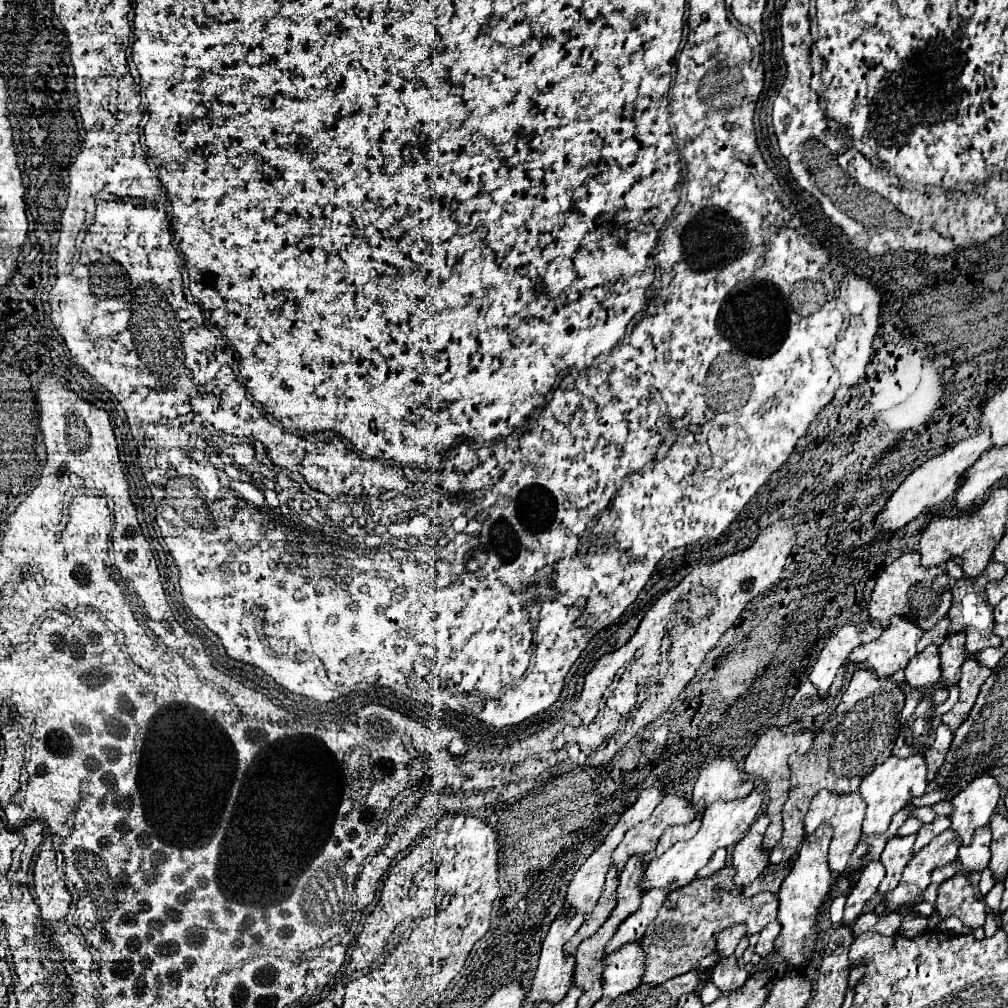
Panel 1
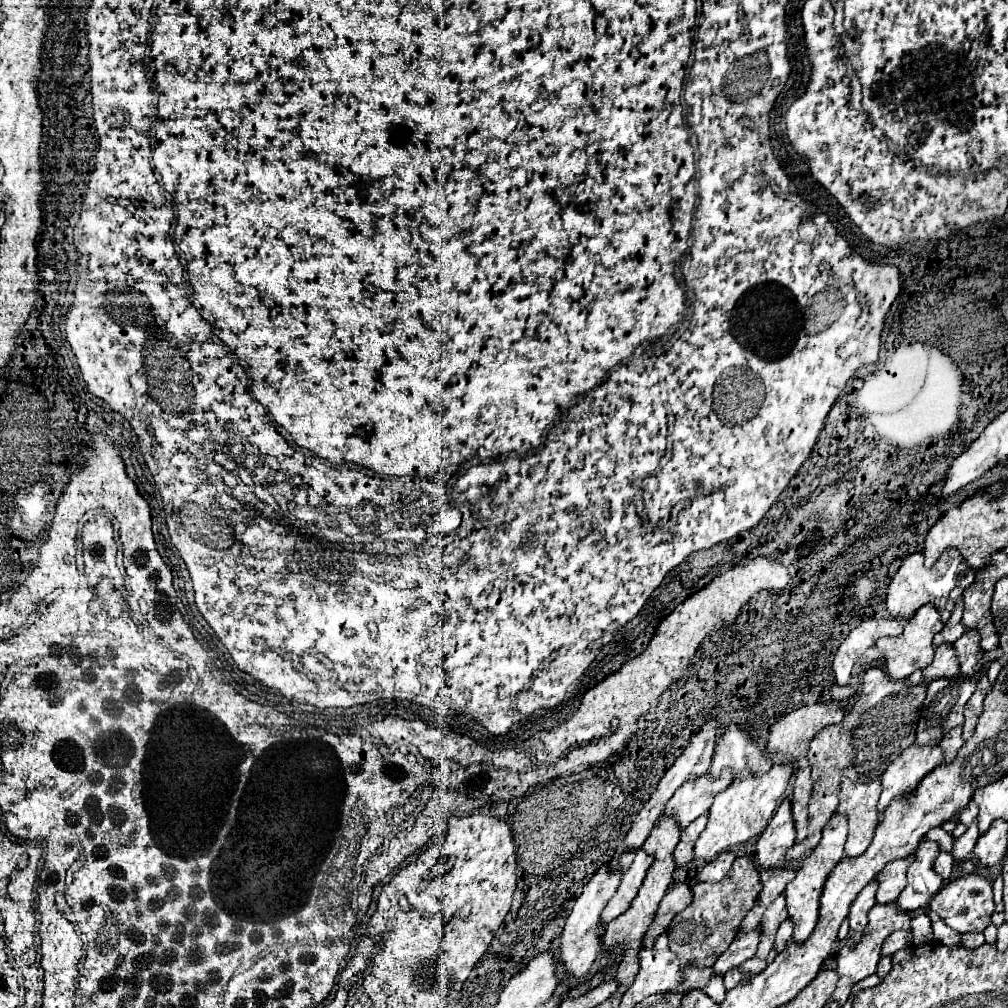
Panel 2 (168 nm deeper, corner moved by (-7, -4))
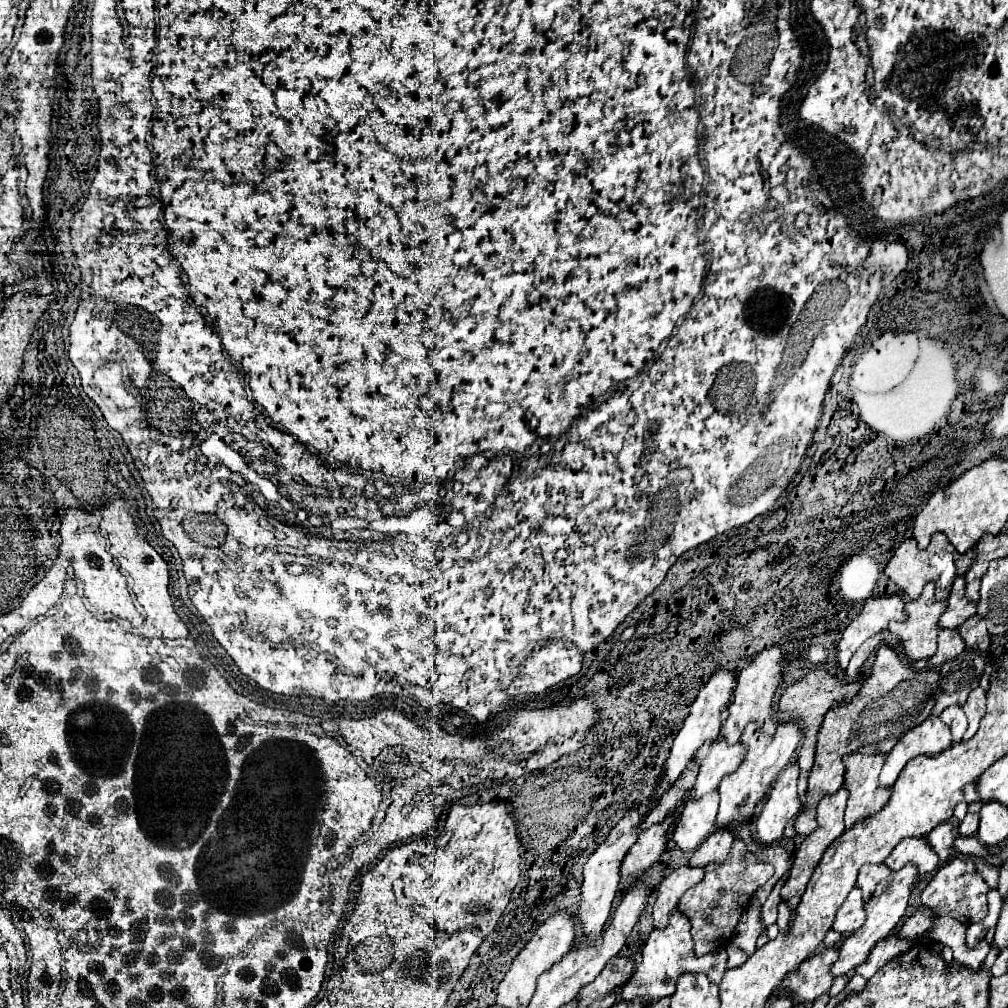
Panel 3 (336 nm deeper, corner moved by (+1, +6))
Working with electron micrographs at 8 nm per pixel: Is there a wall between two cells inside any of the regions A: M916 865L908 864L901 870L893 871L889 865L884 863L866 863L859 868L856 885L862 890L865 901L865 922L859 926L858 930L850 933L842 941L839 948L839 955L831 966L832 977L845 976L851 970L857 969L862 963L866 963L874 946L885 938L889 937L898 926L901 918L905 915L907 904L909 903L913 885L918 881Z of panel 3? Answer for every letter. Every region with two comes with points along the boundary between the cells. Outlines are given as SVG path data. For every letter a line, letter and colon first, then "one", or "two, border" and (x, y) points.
A: two, border (892, 870), (888, 877), (882, 879), (874, 887), (874, 890), (865, 901)

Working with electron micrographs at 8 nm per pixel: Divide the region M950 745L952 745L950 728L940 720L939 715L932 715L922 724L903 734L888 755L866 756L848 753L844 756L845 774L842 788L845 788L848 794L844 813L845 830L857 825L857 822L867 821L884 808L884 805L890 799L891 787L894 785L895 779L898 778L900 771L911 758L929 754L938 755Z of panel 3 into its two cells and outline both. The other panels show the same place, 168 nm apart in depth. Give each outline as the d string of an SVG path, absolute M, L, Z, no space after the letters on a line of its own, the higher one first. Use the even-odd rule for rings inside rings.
M939 715L931 716L922 724L903 734L886 755L879 774L879 786L891 788L900 771L911 758L921 755L938 755L952 745L950 728L940 720Z
M847 754L842 788L848 794L844 813L845 830L878 814L890 799L891 788L879 786L879 774L886 755Z

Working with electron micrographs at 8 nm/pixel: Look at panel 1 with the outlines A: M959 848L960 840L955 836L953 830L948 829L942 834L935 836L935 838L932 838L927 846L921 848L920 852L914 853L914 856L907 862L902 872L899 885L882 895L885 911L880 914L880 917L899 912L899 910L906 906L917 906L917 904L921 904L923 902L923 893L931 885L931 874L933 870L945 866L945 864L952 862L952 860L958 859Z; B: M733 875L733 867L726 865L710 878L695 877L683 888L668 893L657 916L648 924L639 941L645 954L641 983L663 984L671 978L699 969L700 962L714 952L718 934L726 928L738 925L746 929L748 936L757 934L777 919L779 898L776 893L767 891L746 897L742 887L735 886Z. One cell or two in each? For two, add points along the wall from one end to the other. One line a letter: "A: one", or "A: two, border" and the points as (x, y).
A: one
B: one

